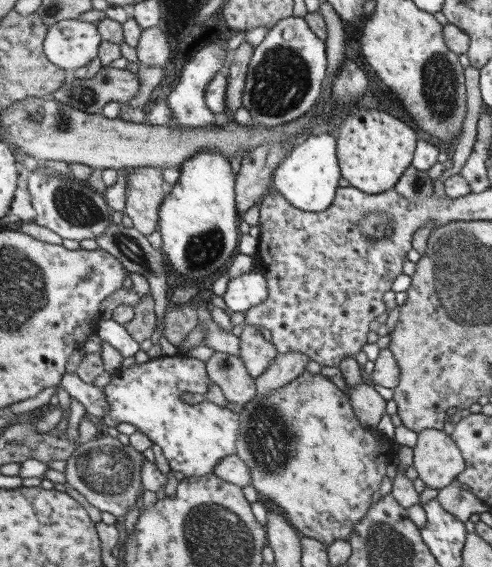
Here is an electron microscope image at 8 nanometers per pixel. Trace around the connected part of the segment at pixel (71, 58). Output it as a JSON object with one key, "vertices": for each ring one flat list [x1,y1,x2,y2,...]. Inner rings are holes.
{"vertices":[[63,19,47,28,43,52,54,65,70,74,98,55,101,40,95,22]]}

